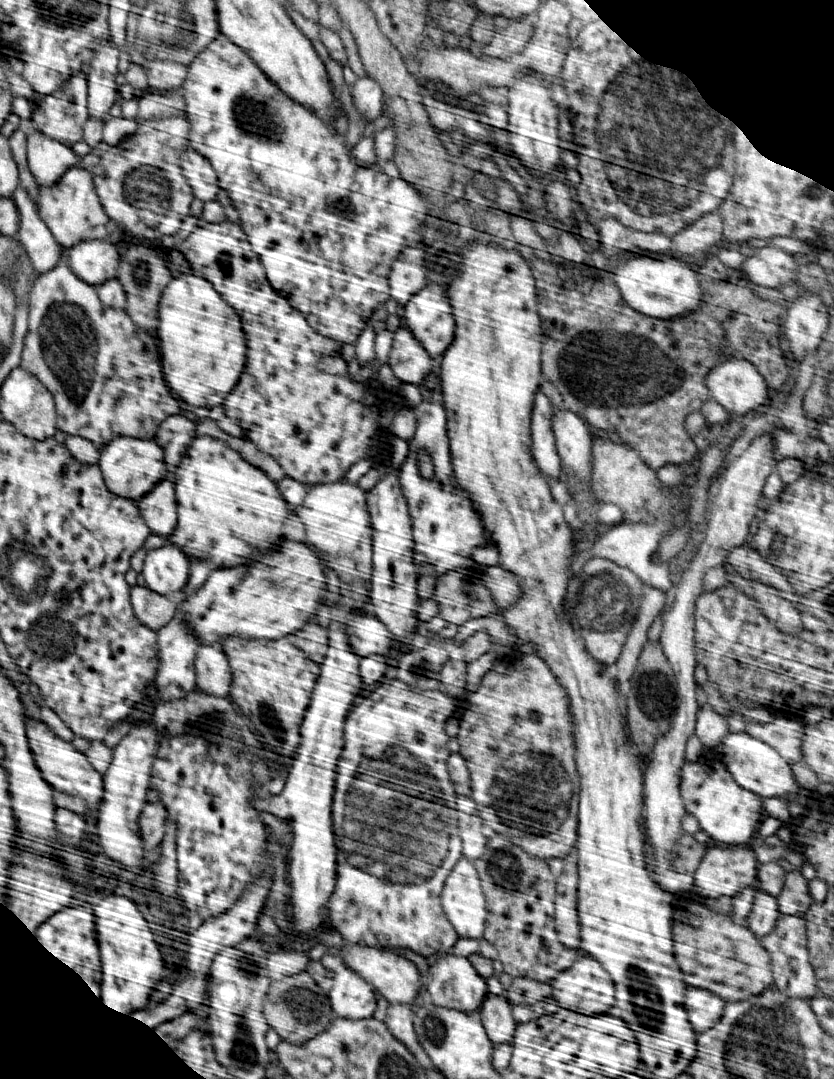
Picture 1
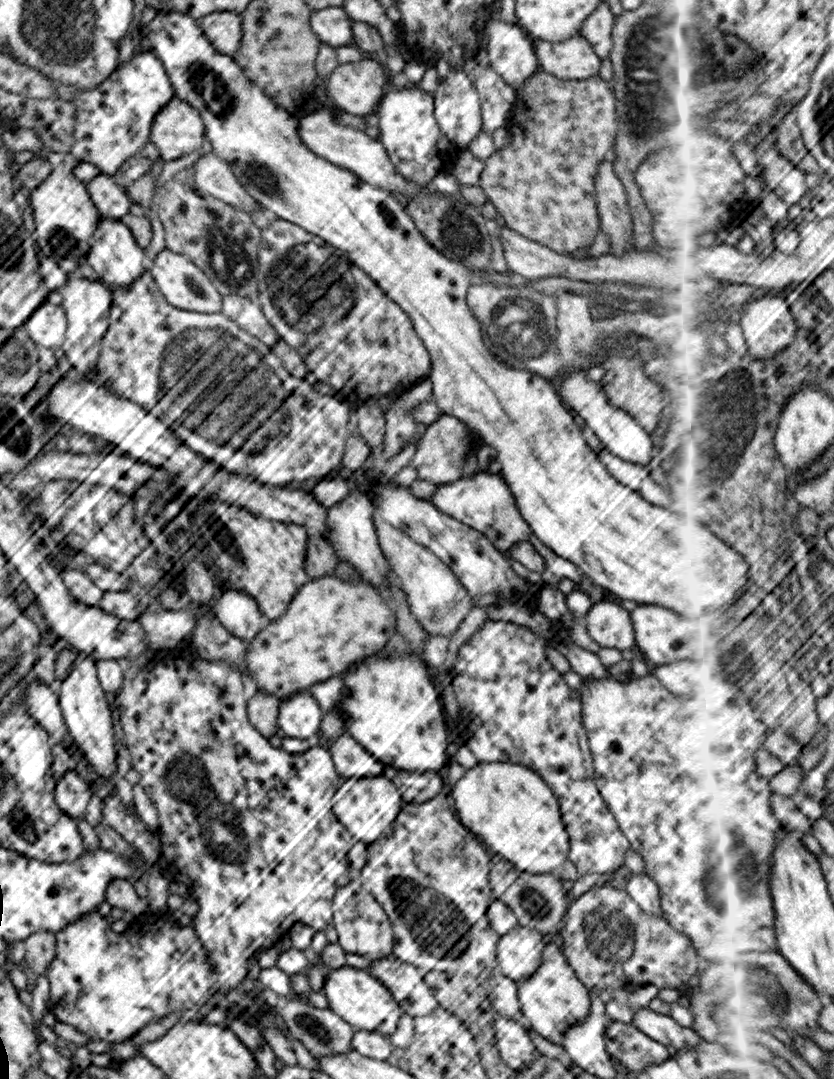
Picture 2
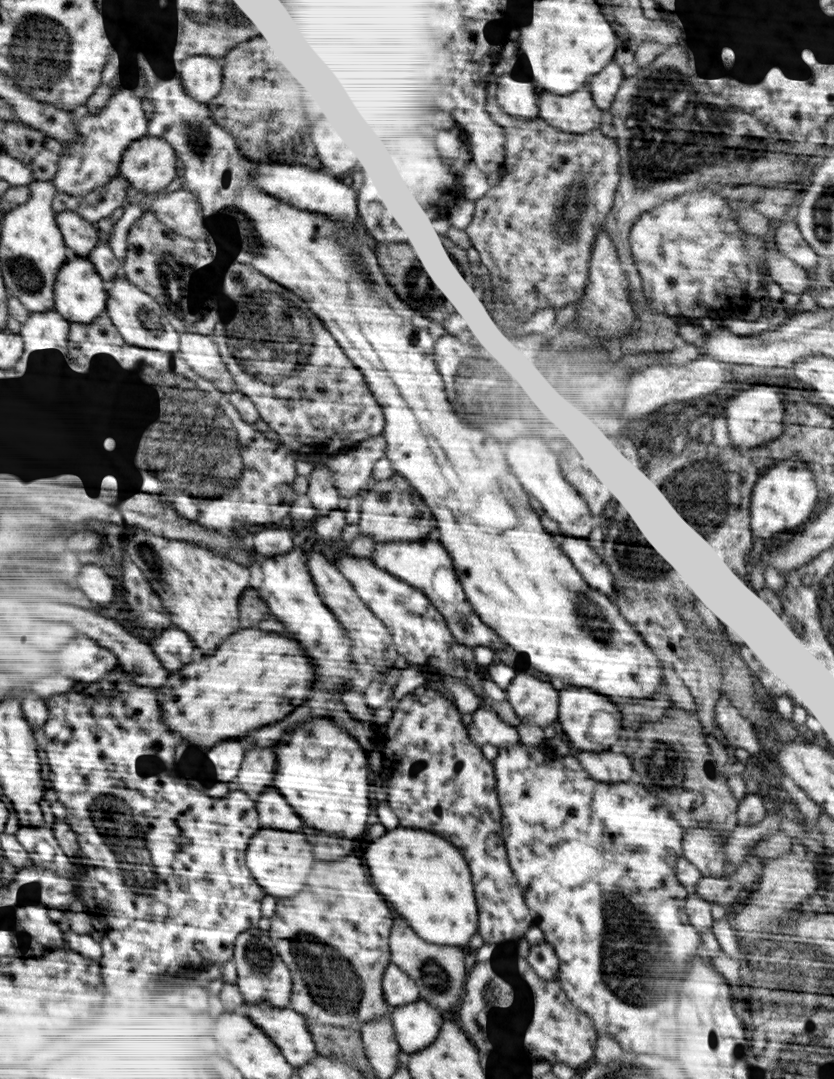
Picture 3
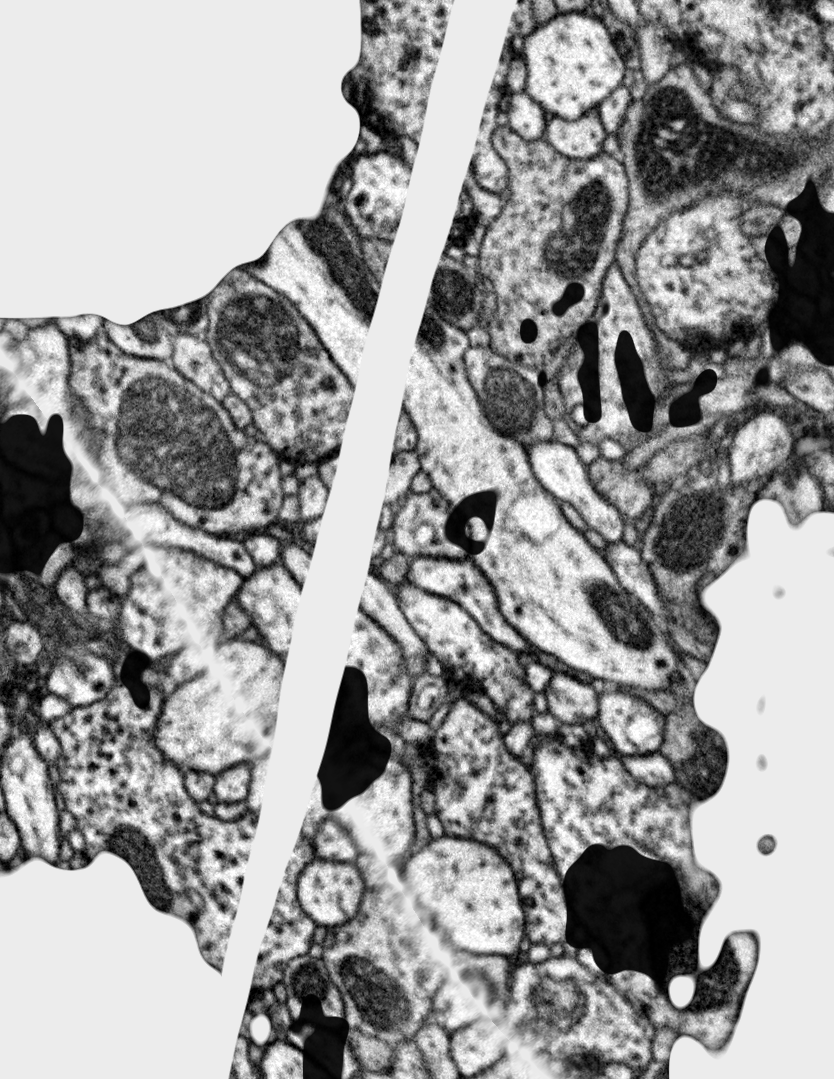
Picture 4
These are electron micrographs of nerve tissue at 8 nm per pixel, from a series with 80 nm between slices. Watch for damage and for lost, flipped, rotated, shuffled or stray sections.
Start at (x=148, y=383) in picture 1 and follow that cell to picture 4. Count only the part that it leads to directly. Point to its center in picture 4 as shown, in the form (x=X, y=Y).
(x=386, y=960)

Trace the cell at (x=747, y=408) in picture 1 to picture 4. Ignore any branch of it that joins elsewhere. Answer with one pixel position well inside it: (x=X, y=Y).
(x=762, y=443)

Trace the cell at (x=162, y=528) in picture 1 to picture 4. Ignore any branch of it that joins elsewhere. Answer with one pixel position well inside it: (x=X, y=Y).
(x=330, y=842)

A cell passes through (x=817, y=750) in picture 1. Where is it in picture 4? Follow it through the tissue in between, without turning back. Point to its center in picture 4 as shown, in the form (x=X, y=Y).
(x=525, y=118)

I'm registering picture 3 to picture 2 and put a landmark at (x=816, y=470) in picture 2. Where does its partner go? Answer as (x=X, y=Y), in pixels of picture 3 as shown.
(x=786, y=558)

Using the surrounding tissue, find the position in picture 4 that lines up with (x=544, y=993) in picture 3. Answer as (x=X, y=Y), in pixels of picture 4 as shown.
(x=596, y=998)

